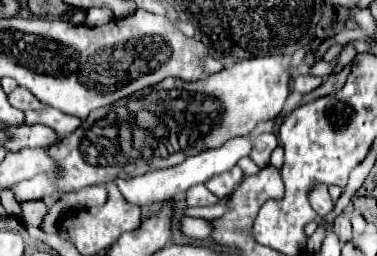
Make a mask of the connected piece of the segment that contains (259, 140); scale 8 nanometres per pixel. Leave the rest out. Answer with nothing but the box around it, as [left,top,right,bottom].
[251,133,278,167]

